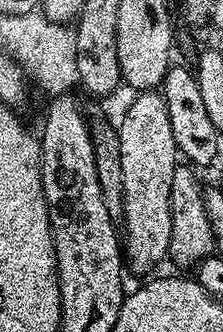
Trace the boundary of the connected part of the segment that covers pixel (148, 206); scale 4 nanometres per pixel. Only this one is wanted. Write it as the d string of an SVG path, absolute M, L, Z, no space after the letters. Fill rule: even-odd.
M158 91L140 92L127 108L123 121L118 121L117 131L121 142L121 171L125 173L123 191L123 219L121 232L125 237L125 264L135 272L147 272L154 264L168 259L169 234L169 186L173 186L173 170L177 167L177 149L173 129L169 126L169 110L165 110L165 98Z

